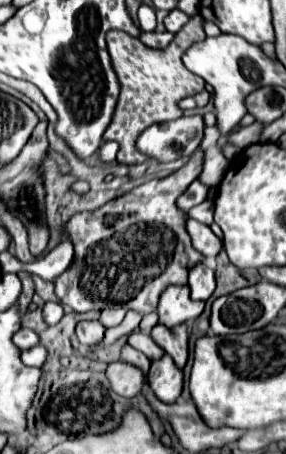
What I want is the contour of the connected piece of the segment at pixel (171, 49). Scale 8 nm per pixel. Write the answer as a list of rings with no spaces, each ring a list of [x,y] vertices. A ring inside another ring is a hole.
[[[190,18],[186,26],[182,26],[182,30],[176,32],[174,40],[162,50],[148,48],[138,38],[123,31],[111,30],[106,34],[107,48],[112,56],[112,66],[120,80],[120,100],[118,100],[114,118],[108,130],[104,132],[104,140],[116,140],[120,144],[120,150],[116,154],[118,164],[130,166],[130,164],[140,164],[148,160],[146,156],[138,154],[138,150],[134,150],[134,138],[138,138],[138,134],[146,130],[146,126],[166,122],[172,118],[180,118],[182,110],[178,108],[178,100],[186,96],[194,96],[204,90],[204,80],[188,72],[186,66],[182,66],[182,56],[180,56],[182,50],[186,50],[186,46],[202,38],[206,38],[204,22],[196,22],[196,18]]]

